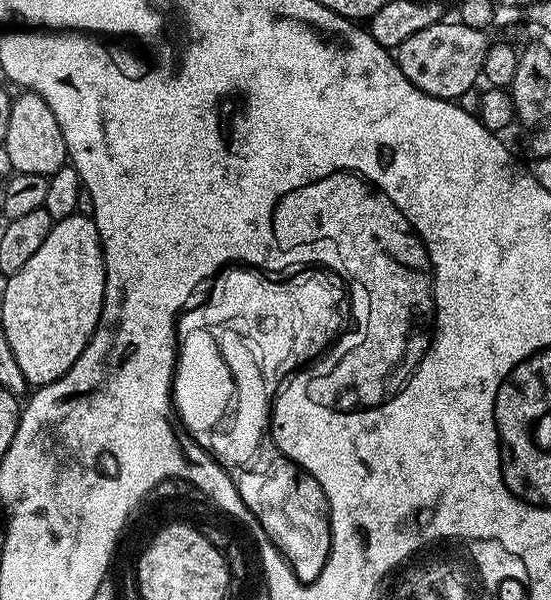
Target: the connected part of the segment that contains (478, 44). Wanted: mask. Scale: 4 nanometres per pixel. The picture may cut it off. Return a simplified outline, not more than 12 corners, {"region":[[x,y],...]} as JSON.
{"region":[[428,25],[396,48],[416,89],[461,100],[482,75],[486,31]]}

